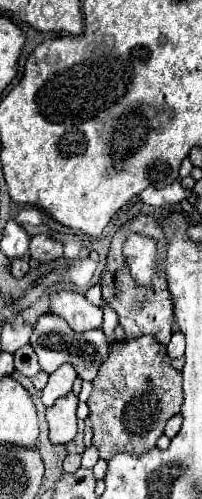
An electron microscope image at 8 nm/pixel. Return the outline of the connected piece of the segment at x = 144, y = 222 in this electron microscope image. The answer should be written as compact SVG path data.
M137 216L131 220L131 226L129 230L119 230L115 236L113 236L113 242L111 242L111 248L109 248L109 256L107 256L107 272L103 274L103 300L117 312L119 316L119 324L125 328L125 334L127 338L137 338L141 334L149 334L149 332L155 332L155 340L161 342L161 344L167 344L171 340L171 334L175 330L175 316L173 316L173 298L171 298L171 292L167 288L167 282L165 282L165 276L163 272L153 280L151 286L139 286L129 270L127 270L127 264L125 264L125 258L123 258L123 242L127 240L127 236L131 232L141 232L145 236L151 236L155 238L157 242L159 240L165 240L161 234L161 226L157 224L157 220L153 216Z

